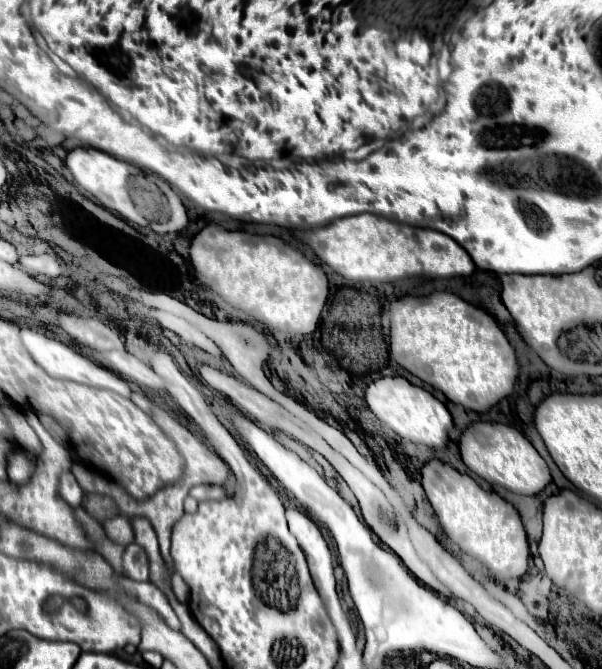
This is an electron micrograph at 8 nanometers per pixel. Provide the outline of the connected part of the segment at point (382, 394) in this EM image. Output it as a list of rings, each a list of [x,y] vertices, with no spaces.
[[[391,376],[391,378],[379,378],[371,382],[365,390],[365,400],[371,408],[371,412],[383,420],[393,432],[397,432],[401,438],[415,442],[415,444],[425,444],[429,448],[445,448],[447,446],[447,432],[453,426],[451,414],[445,408],[443,402],[439,402],[431,392],[427,392],[421,386],[411,384],[403,376]]]

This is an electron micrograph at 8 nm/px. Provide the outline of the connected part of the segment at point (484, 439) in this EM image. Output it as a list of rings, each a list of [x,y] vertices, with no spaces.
[[[473,422],[461,434],[459,452],[469,470],[473,470],[489,484],[503,486],[515,494],[535,496],[551,482],[551,472],[545,460],[539,456],[533,444],[513,426],[493,424],[493,422]]]

